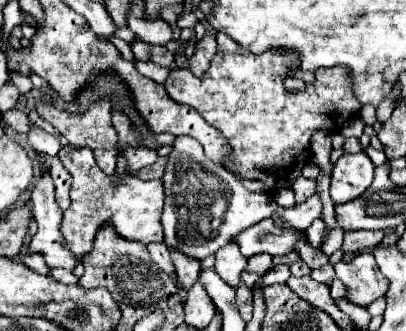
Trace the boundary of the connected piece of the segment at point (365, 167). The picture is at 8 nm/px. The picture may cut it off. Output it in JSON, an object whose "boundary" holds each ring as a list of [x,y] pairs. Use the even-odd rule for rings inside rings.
{"boundary":[[[367,153],[343,155],[331,173],[331,199],[335,205],[363,195],[373,181],[373,163]]]}

